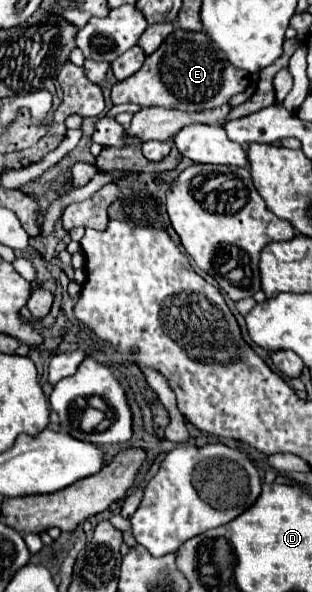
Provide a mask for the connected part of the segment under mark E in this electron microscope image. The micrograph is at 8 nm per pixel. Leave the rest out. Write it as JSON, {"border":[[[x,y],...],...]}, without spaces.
{"border":[[[175,29],[157,51],[145,57],[143,67],[133,73],[131,77],[119,81],[111,89],[111,101],[117,103],[137,103],[141,107],[165,107],[165,109],[181,109],[181,111],[199,111],[199,109],[215,109],[219,105],[229,103],[229,99],[237,93],[243,93],[251,83],[251,77],[247,71],[239,71],[227,63],[223,51],[219,51],[211,41],[207,41],[207,35],[195,33],[195,31],[183,31]]]}

